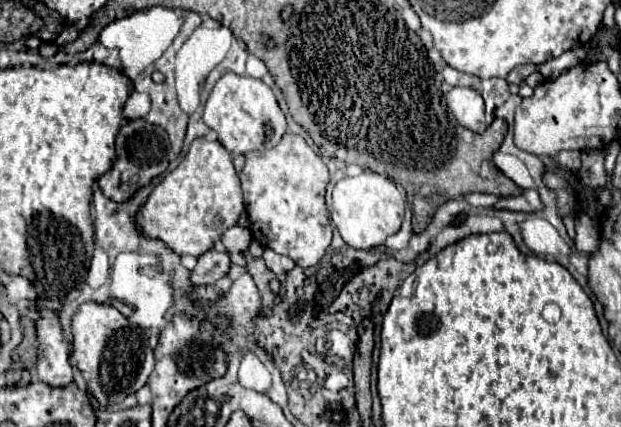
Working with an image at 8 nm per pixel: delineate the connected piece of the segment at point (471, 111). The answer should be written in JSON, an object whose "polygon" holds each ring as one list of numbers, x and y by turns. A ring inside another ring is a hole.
{"polygon":[[454,87,446,95,446,103,462,127,466,127,474,133,482,133,486,129,484,101,482,101,482,97,478,97,478,93,474,93,474,89]]}

